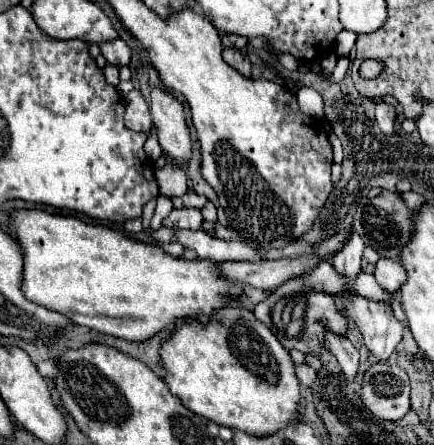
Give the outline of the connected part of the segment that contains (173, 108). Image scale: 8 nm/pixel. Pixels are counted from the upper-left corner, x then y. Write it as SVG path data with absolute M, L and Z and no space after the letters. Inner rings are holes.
M162 85L150 87L150 113L162 149L178 163L188 161L192 153L192 141L186 127L182 103L172 97L172 93L168 93Z

